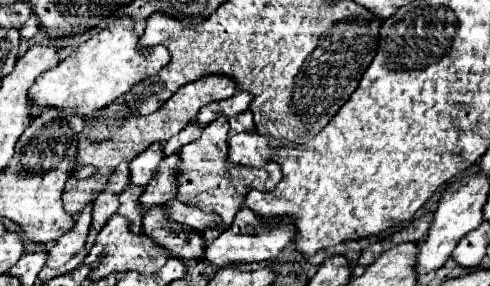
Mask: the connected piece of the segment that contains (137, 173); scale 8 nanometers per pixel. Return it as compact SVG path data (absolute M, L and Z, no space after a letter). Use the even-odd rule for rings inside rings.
M152 143L152 147L148 147L148 151L140 153L128 167L130 167L130 183L132 185L140 185L146 187L148 181L154 177L158 163L164 159L162 153L162 145L160 143Z

